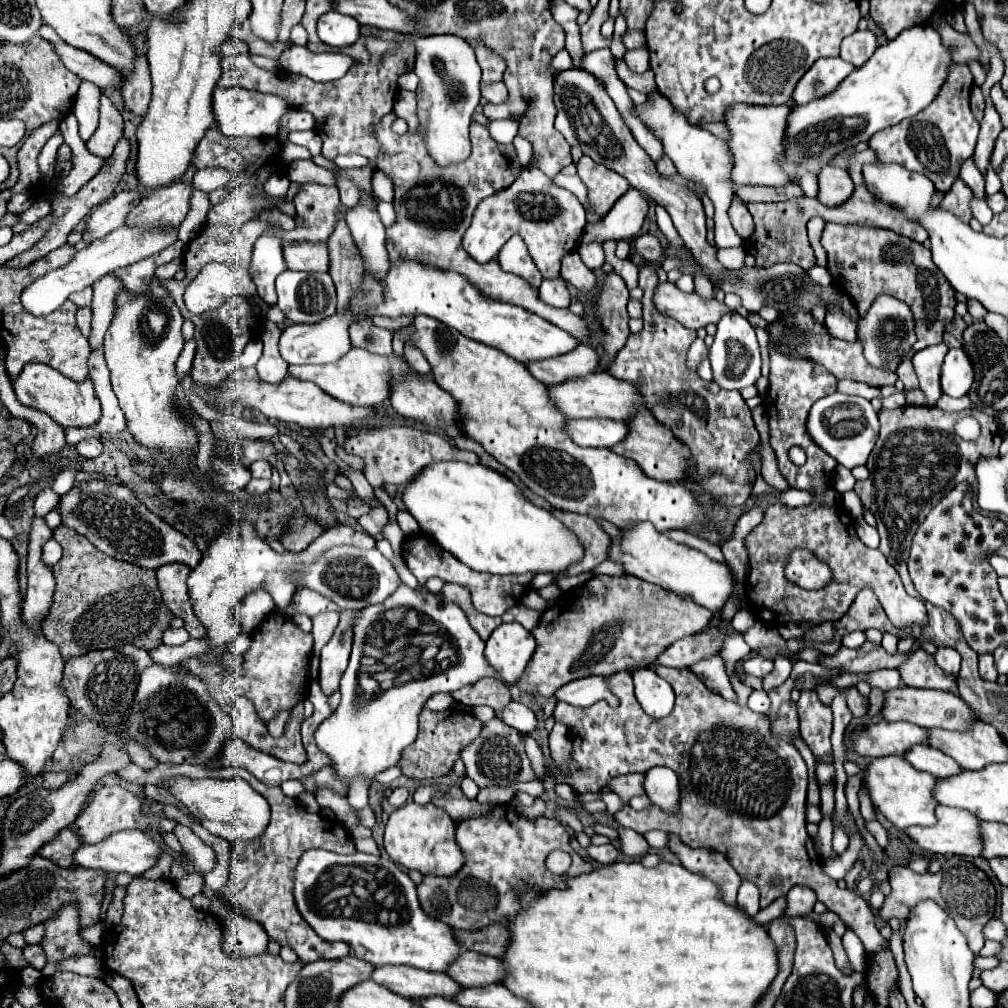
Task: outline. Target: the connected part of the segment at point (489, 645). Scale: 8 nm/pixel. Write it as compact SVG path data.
M502 623L486 641L486 659L508 685L514 685L524 673L534 649L536 639L530 631L520 623Z

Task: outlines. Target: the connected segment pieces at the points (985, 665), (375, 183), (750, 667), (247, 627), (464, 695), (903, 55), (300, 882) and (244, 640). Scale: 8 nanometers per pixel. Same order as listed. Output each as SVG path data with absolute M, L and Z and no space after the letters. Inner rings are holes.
M980 655L980 677L986 681L996 681L996 671L994 671L994 657L992 655Z
M384 173L372 175L372 191L378 201L392 201L394 199L394 185Z
M760 655L744 661L744 671L752 673L752 675L756 675L756 677L760 677L760 679L766 677L772 669L774 669L774 663L772 663L770 659L766 659L766 657L760 657Z
M258 589L258 591L250 593L244 599L242 607L240 607L242 631L252 633L264 621L264 617L272 611L272 607L274 607L274 601L272 601L272 597L264 589Z
M480 681L474 685L462 687L460 691L454 691L452 697L456 701L460 701L462 705L468 705L468 707L488 705L496 713L512 701L508 687L504 687L504 683L500 683L500 681Z
M920 25L920 27L910 27L908 31L902 31L898 37L882 43L876 53L860 67L854 69L832 95L826 95L824 99L810 101L808 105L798 105L790 111L788 117L788 129L786 129L786 169L794 175L794 171L800 173L800 187L808 197L818 195L818 173L820 169L840 151L854 147L860 141L868 141L876 131L882 131L890 125L900 123L906 117L912 117L920 113L924 107L928 107L940 87L944 85L948 77L948 69L952 65L952 49L942 43L940 33L930 27L930 25Z
M310 849L302 855L296 867L294 897L300 915L308 925L326 941L344 941L350 947L350 955L366 959L372 965L408 965L424 971L448 971L448 967L460 957L462 947L456 941L454 929L446 923L430 917L420 907L416 885L394 861L380 859L366 853L338 855L324 849Z
M240 633L238 639L234 641L234 645L230 647L230 653L232 653L232 655L244 655L244 651L248 651L250 643L252 643L252 635L248 635L248 633Z

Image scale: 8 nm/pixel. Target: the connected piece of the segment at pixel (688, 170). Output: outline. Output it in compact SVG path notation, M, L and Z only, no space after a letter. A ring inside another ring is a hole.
M658 91L652 93L642 105L634 103L634 113L654 133L654 137L664 145L664 153L672 159L678 173L684 179L690 179L696 185L706 189L706 195L710 197L710 201L714 205L714 223L716 223L716 239L714 241L716 241L716 247L738 247L738 245L742 245L744 241L734 231L730 217L728 217L728 207L730 207L730 201L734 197L732 179L730 179L732 153L730 153L728 143L714 137L706 129L688 123L688 119L682 115L682 111L676 111L676 107L672 107L670 99L666 99Z

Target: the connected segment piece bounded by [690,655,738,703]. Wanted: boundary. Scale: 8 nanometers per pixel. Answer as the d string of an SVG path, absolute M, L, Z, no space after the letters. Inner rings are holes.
M716 655L716 657L704 659L704 661L696 663L696 665L692 665L690 669L698 675L698 679L700 679L710 691L722 695L724 699L730 699L730 701L738 703L738 697L736 697L736 693L732 691L730 681L728 681L728 675L726 675L726 671L724 671L724 661L722 661L722 657Z

